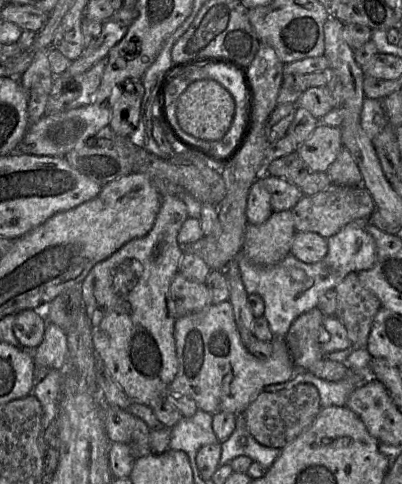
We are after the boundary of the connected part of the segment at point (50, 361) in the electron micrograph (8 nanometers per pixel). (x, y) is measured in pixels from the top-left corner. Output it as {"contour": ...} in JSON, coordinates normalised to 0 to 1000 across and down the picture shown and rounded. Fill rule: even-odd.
{"contour":[[[117,663],[104,707],[87,719],[80,736],[87,758],[159,764],[169,746],[169,713],[162,684]]]}

